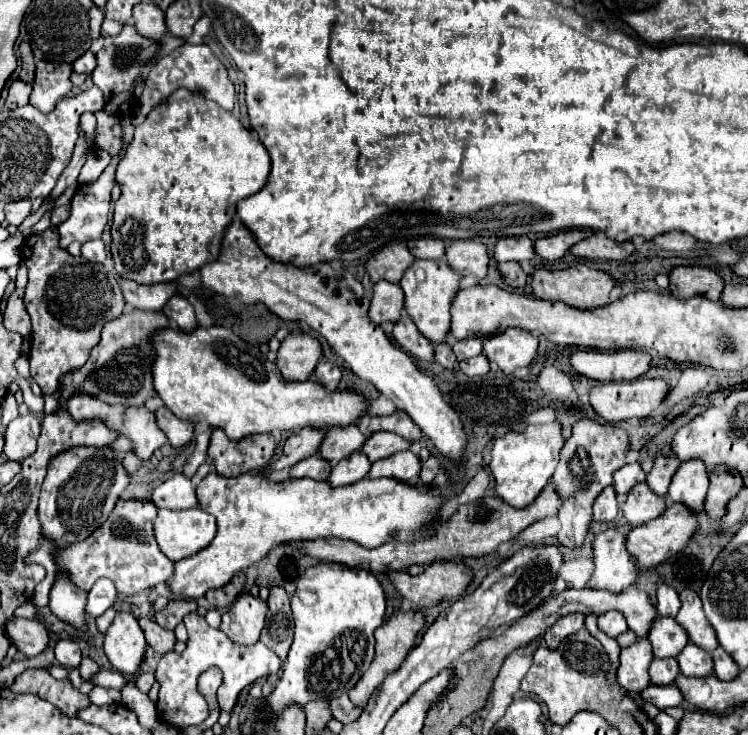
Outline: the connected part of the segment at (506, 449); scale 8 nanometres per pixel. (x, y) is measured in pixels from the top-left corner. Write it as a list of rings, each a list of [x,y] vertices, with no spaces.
[[[558,422],[544,426],[528,426],[520,434],[508,432],[504,438],[496,440],[490,462],[490,472],[496,482],[496,494],[514,508],[526,508],[528,504],[532,504],[540,490],[552,478],[562,446],[564,438]]]

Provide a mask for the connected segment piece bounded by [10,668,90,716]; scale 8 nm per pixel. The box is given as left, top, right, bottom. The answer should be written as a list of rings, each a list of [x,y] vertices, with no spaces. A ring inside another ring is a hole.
[[[24,670],[14,684],[10,686],[12,692],[32,692],[48,702],[52,702],[62,714],[76,716],[82,708],[90,706],[90,700],[86,694],[82,694],[78,688],[72,686],[72,682],[56,680],[46,670]]]

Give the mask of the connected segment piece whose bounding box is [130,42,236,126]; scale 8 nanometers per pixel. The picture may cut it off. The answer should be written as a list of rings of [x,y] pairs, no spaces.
[[[186,42],[184,46],[176,48],[172,54],[168,56],[162,56],[150,70],[148,78],[146,78],[146,86],[144,86],[144,94],[142,98],[138,100],[140,108],[136,106],[130,120],[134,126],[142,124],[148,116],[148,112],[160,104],[162,100],[166,100],[172,92],[176,92],[176,88],[188,88],[192,92],[200,92],[204,98],[208,100],[214,100],[218,106],[226,108],[226,110],[232,110],[234,108],[234,102],[236,102],[236,90],[234,90],[234,84],[230,82],[228,78],[228,72],[224,68],[224,64],[212,54],[212,50],[206,46],[206,44],[190,44]]]

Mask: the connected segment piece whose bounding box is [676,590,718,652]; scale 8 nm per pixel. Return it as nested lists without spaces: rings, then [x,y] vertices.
[[[684,590],[680,592],[680,600],[682,600],[682,608],[676,616],[676,622],[680,622],[686,628],[690,642],[694,642],[706,652],[714,652],[718,648],[718,640],[714,628],[708,624],[704,616],[700,596],[694,590]]]

